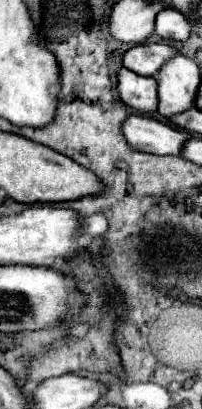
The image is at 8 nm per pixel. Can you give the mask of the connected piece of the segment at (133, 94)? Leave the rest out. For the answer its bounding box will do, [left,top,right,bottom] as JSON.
[118,67,158,113]

